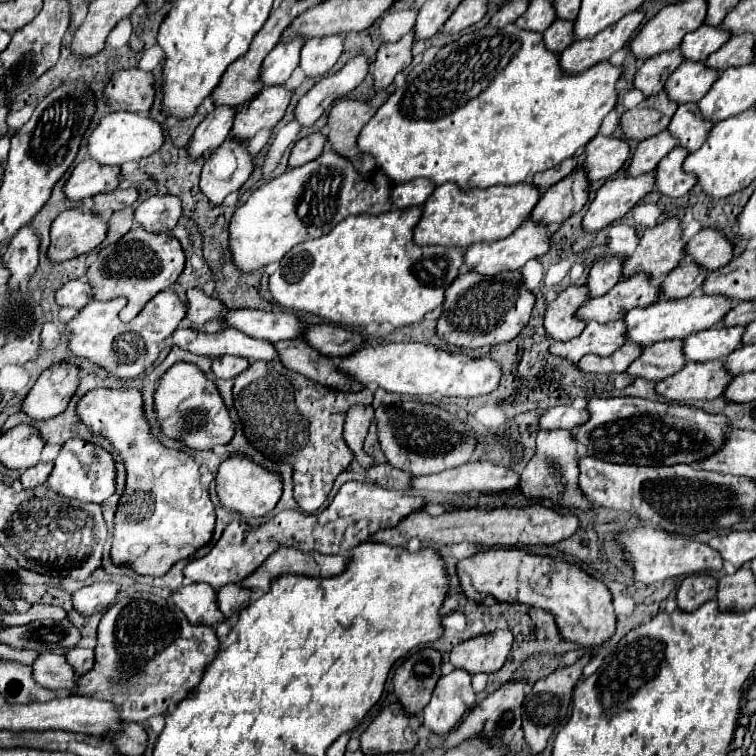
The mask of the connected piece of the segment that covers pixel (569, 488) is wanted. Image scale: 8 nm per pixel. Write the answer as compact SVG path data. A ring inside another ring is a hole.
M541 430L537 434L535 456L527 462L527 466L525 466L523 474L521 474L521 492L527 498L533 498L533 500L547 498L555 506L559 502L563 508L579 508L583 512L589 512L593 506L577 490L577 478L579 478L579 470L577 470L577 444L573 442L573 434L569 430L553 430L553 432L543 432ZM555 466L559 466L561 470L557 472Z

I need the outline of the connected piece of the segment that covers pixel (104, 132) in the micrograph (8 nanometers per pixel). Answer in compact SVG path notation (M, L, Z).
M109 112L107 116L101 118L97 128L89 136L87 152L93 160L97 160L101 164L121 166L123 162L141 160L141 158L157 152L161 144L163 144L163 130L155 120L151 120L147 116L137 116L133 112Z

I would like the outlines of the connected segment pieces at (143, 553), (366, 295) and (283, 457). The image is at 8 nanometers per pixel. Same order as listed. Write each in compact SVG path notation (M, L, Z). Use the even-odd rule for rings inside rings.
M91 390L77 402L75 414L91 434L101 434L107 438L107 442L117 450L125 464L125 490L117 504L113 524L111 562L115 566L125 566L135 574L163 576L175 562L193 556L201 546L209 544L215 528L215 508L209 500L207 488L199 482L199 464L187 452L165 448L157 438L151 436L149 424L143 418L143 398L139 390Z
M405 208L405 210L389 210L381 216L349 216L339 222L327 236L317 240L307 240L297 244L295 248L281 258L277 272L269 278L269 292L277 304L295 312L309 312L321 316L323 320L335 326L353 326L363 328L371 322L383 324L391 322L395 328L409 326L419 322L427 312L435 310L443 304L443 292L459 274L463 264L463 248L441 248L441 246L425 246L419 248L413 244L413 226L417 226L421 216L421 208Z
M253 362L245 372L235 378L233 386L233 406L243 424L243 434L249 444L259 450L265 458L275 462L291 464L293 468L293 498L301 506L303 512L315 512L323 506L327 494L333 488L335 478L351 464L353 450L347 446L343 438L343 424L347 410L353 404L371 404L373 392L369 388L361 392L339 392L327 388L309 378L301 378L301 374L293 374L285 370L279 362Z

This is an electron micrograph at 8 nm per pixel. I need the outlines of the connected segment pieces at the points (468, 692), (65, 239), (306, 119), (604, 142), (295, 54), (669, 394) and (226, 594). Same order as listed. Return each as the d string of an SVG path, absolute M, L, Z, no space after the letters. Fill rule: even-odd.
M453 670L439 678L431 702L423 708L421 724L433 734L447 734L461 722L471 706L475 706L471 674L465 670Z
M89 210L61 212L51 224L51 244L47 258L53 264L77 258L97 248L107 234L107 222Z
M355 56L339 72L321 78L295 106L293 116L301 126L313 126L319 116L335 100L345 98L353 88L357 88L369 70L369 60L365 56Z
M597 134L587 146L583 146L581 168L589 180L601 180L613 176L629 156L629 146L625 140L609 138Z
M289 40L289 42L277 44L267 54L259 74L259 80L263 82L263 86L279 86L291 76L291 72L297 68L301 46L303 46L303 40Z
M723 360L713 362L687 362L677 374L661 380L655 392L669 400L715 400L731 376L723 370Z
M225 586L225 590L217 592L217 602L225 618L239 614L243 608L251 604L251 590L243 586Z

